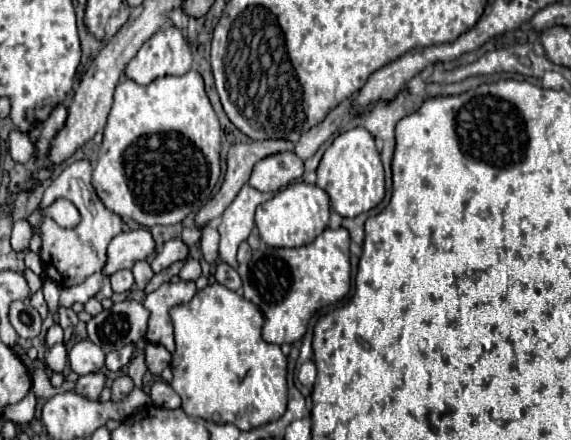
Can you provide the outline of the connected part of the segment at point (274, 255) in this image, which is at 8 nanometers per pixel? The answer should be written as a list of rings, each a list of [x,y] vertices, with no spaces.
[[[340,227],[336,231],[324,229],[324,233],[318,235],[314,243],[304,245],[304,247],[276,249],[276,247],[260,245],[260,249],[256,253],[252,253],[252,259],[248,265],[250,267],[248,281],[244,283],[244,299],[252,301],[264,313],[264,319],[266,319],[266,323],[262,327],[264,341],[282,345],[282,343],[294,343],[294,341],[302,339],[314,311],[340,301],[348,293],[348,289],[350,289],[350,251],[348,251],[348,245],[350,245],[350,235],[344,227]]]

